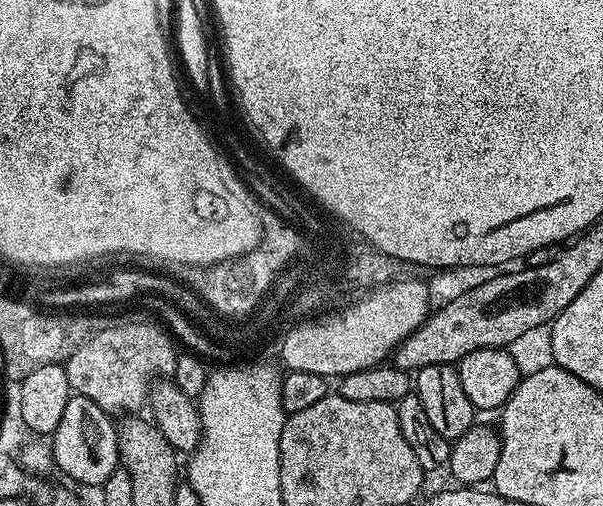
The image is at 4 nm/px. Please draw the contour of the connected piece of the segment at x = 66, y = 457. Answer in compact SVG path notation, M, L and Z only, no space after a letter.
M73 393L66 404L66 412L62 412L62 420L58 420L58 428L50 434L57 469L74 481L81 482L84 488L103 487L110 472L120 466L117 433L117 423L105 410L98 408L94 400L86 400L86 396Z

